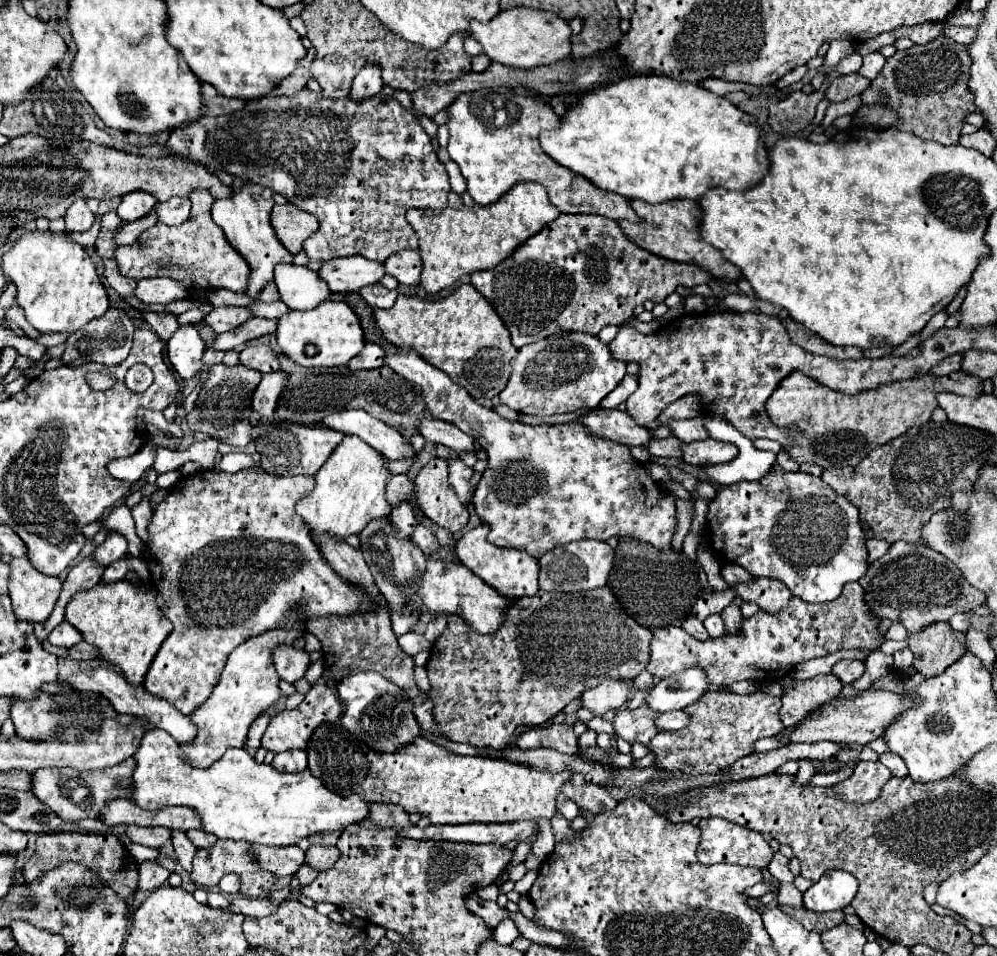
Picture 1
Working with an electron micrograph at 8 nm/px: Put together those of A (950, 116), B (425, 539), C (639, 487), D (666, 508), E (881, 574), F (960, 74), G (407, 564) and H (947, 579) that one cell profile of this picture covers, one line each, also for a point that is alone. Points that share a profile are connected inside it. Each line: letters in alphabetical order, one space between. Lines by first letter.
A F
B
C D
E H
G

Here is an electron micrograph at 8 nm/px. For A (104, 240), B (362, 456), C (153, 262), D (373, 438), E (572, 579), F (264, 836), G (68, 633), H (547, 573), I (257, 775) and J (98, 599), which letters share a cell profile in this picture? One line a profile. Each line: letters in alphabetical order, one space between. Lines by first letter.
A
B
C
D
E H
F I
G
J

